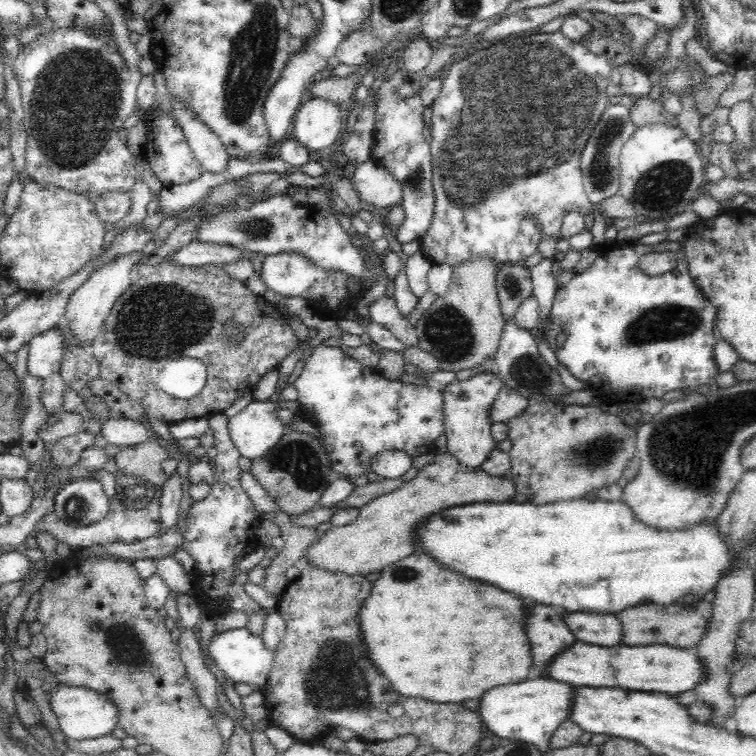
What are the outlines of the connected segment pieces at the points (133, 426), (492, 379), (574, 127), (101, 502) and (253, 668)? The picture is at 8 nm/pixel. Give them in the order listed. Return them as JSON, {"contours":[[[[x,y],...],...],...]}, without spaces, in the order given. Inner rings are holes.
{"contours":[[[[109,417],[101,426],[99,441],[120,448],[138,446],[153,438],[149,426],[145,422],[127,418]]],[[[480,371],[473,377],[459,383],[454,379],[450,384],[439,387],[444,399],[444,426],[447,439],[447,453],[471,471],[480,468],[497,447],[491,435],[491,402],[505,383],[498,372]]],[[[538,28],[522,32],[519,36],[506,37],[504,40],[483,41],[480,48],[472,52],[472,56],[466,56],[466,60],[458,60],[458,64],[450,68],[444,92],[431,105],[432,142],[429,142],[429,146],[433,156],[435,209],[426,234],[419,240],[420,252],[424,253],[424,257],[428,257],[433,264],[446,263],[453,267],[460,266],[465,259],[473,259],[477,255],[488,256],[499,265],[522,263],[528,256],[539,252],[539,244],[544,236],[561,238],[561,226],[566,213],[578,213],[584,218],[590,218],[594,204],[585,193],[581,156],[594,127],[609,106],[606,89],[611,84],[611,70],[611,62],[607,56],[592,53],[586,45],[569,40],[561,30],[552,34],[540,34]]],[[[78,479],[58,488],[52,513],[70,526],[88,526],[102,520],[109,506],[110,498],[98,481]]],[[[246,627],[226,630],[226,632],[214,632],[207,646],[206,656],[214,661],[215,666],[228,680],[234,683],[245,682],[256,689],[261,689],[265,685],[272,662],[275,661],[274,651],[268,650],[263,645],[263,639],[253,635]]]]}

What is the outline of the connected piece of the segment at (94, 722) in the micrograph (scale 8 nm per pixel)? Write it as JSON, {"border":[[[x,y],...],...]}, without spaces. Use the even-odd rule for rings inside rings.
{"border":[[[58,684],[50,690],[49,705],[58,719],[60,733],[67,739],[82,740],[110,735],[119,717],[119,711],[111,699],[86,686]]]}

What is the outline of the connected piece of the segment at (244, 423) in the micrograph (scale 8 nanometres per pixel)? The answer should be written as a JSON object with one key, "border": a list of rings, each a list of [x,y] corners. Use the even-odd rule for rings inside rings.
{"border":[[[252,398],[245,408],[229,419],[229,434],[241,456],[255,461],[283,438],[287,429],[278,411],[274,400]]]}

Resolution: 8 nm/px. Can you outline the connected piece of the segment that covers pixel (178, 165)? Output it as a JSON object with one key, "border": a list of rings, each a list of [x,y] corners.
{"border":[[[158,105],[146,116],[147,141],[143,145],[142,155],[144,160],[150,165],[154,176],[158,178],[163,187],[188,184],[203,173],[200,163],[195,159],[192,149],[184,136],[182,127],[177,126],[176,121],[158,111]]]}

